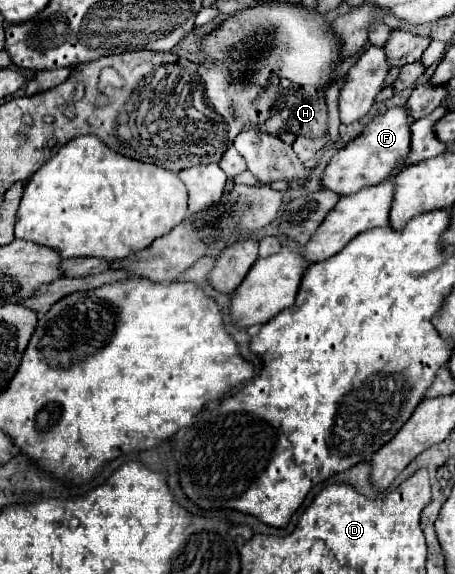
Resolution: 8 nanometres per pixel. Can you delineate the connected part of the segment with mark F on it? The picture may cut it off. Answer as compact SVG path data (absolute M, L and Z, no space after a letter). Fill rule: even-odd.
M395 106L379 114L369 122L365 132L351 144L341 148L325 168L321 176L323 188L329 188L341 196L355 194L365 186L373 186L385 180L393 180L395 172L403 168L405 158L411 152L411 114L407 106Z

